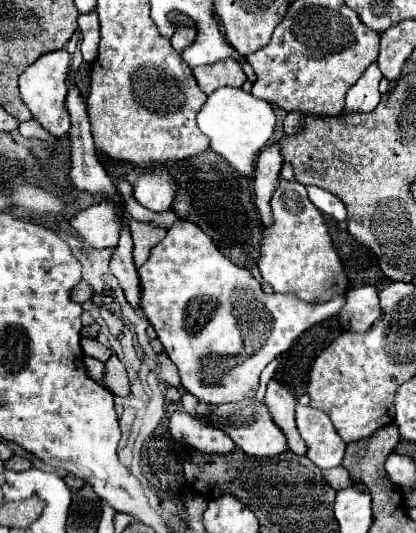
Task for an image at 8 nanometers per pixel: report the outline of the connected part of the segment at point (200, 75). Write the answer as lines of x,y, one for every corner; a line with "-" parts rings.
223,60
223,62
215,62
211,66
193,68
193,74
197,78
199,88
205,94
211,94
211,92
215,92
221,86
235,86
235,88
239,88
247,80
247,76
241,70
237,60

